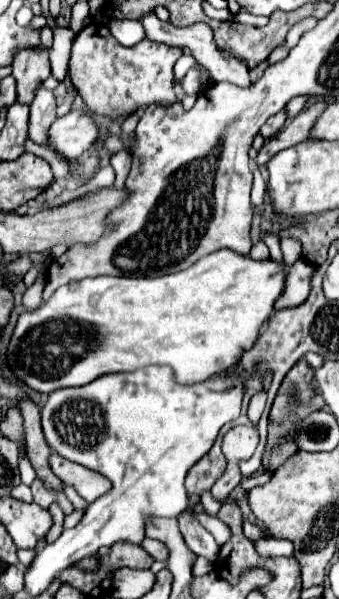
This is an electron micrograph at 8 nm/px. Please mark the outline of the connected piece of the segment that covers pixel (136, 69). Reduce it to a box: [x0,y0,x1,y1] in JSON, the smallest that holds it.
[68,23,180,121]

